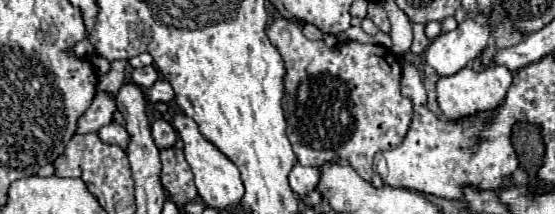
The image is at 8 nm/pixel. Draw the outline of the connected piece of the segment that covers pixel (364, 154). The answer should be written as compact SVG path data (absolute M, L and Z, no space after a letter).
M286 18L274 20L266 28L266 36L280 52L286 66L282 108L288 122L288 140L292 146L300 146L300 162L314 162L314 166L322 166L326 162L348 160L362 180L382 188L384 182L374 172L372 158L380 150L396 148L404 140L412 120L412 102L400 94L402 66L396 54L384 46L362 44L354 40L338 42L334 48L328 48L324 40L308 40L302 34L302 24Z

